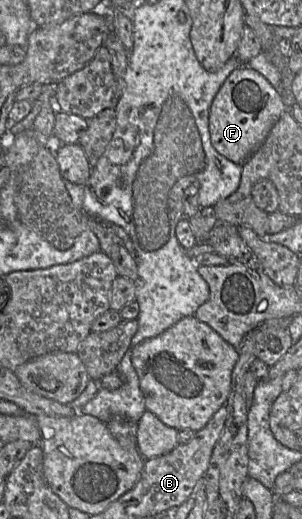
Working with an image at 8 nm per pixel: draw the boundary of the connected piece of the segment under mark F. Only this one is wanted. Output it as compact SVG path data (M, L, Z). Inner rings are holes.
M240 66L225 79L211 104L209 132L212 145L230 161L244 164L286 110L281 94L262 74L249 66Z

